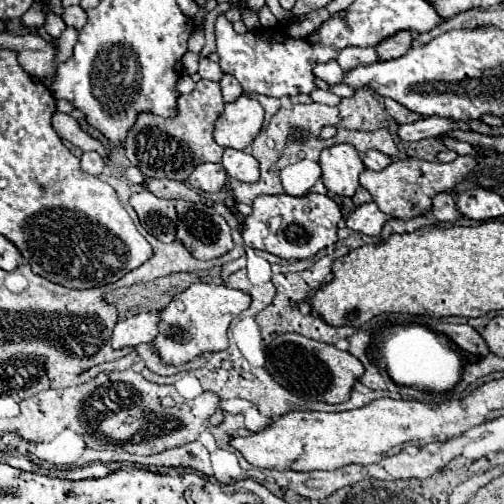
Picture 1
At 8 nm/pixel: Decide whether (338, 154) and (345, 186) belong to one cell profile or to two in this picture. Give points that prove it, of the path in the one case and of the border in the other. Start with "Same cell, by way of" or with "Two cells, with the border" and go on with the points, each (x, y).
Same cell, by way of (345, 170)

